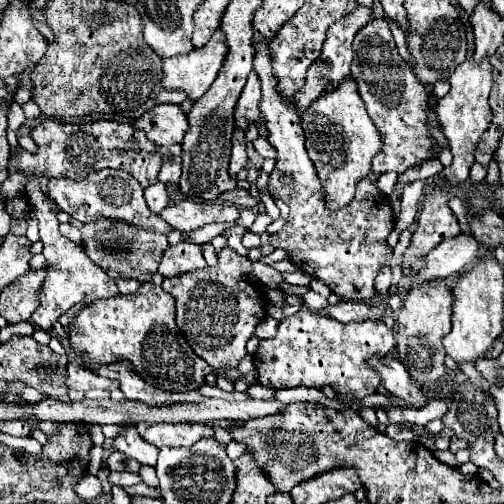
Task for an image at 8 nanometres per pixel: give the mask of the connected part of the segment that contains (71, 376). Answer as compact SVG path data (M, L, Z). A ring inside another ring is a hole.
M71 362L67 366L67 386L73 388L73 390L81 390L81 392L87 392L91 388L115 390L117 388L117 380L109 380L109 378L103 378L99 374L89 374L89 370L85 370L79 364Z

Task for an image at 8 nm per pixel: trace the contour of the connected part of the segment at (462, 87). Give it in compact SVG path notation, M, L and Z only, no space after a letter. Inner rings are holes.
M467 58L465 64L455 68L455 72L449 78L449 84L451 84L451 90L449 90L447 96L443 96L437 102L435 114L437 114L437 120L439 120L439 128L441 128L441 132L447 138L447 144L451 148L453 162L449 166L445 166L433 180L427 180L427 182L441 180L441 182L447 182L451 186L459 186L469 178L469 168L475 162L473 152L477 148L479 136L489 128L491 118L493 118L491 108L487 104L489 90L491 90L491 84L493 84L489 60L485 60L485 64L473 64L473 58Z

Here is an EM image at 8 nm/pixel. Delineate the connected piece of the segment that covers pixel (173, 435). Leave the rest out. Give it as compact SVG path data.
M137 424L137 430L143 440L157 448L191 448L201 438L213 438L213 430L205 424Z

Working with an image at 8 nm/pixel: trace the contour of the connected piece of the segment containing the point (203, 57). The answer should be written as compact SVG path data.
M217 30L203 48L163 60L163 88L179 90L191 102L195 102L209 90L223 60L225 36L221 36L221 30Z

